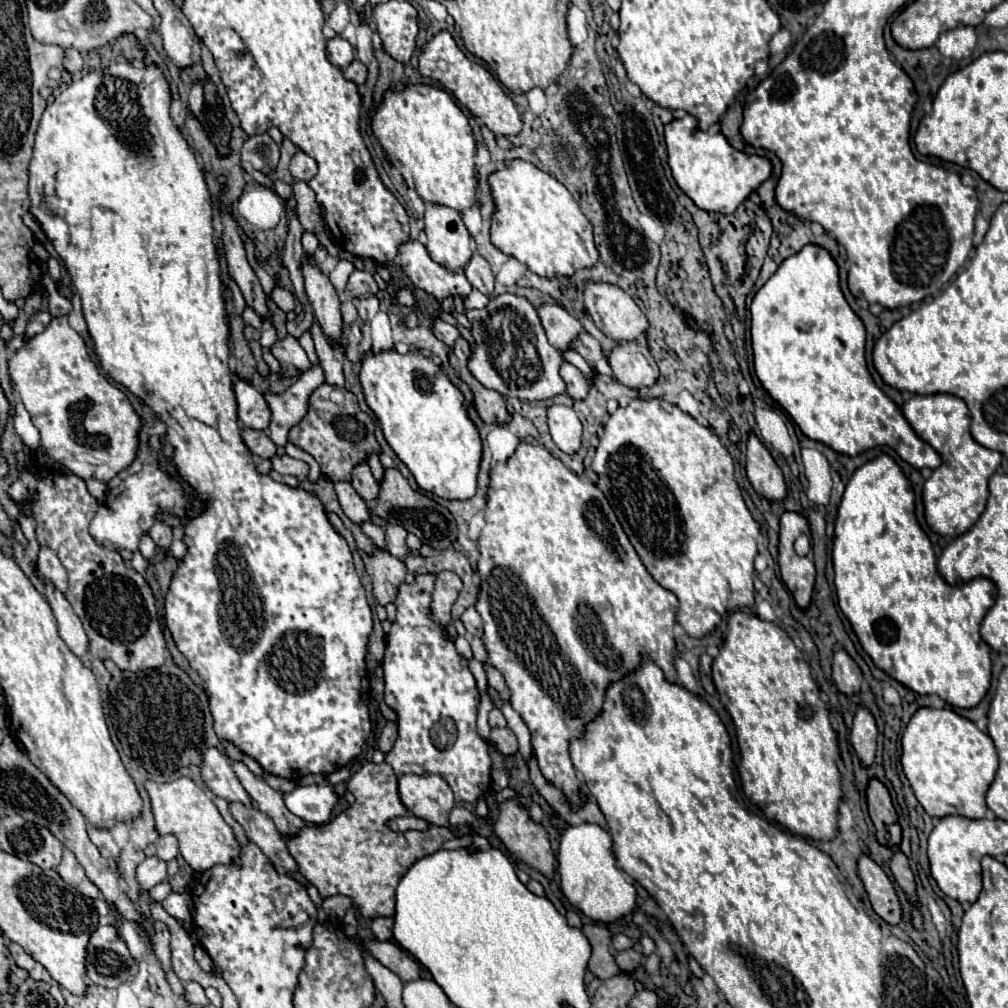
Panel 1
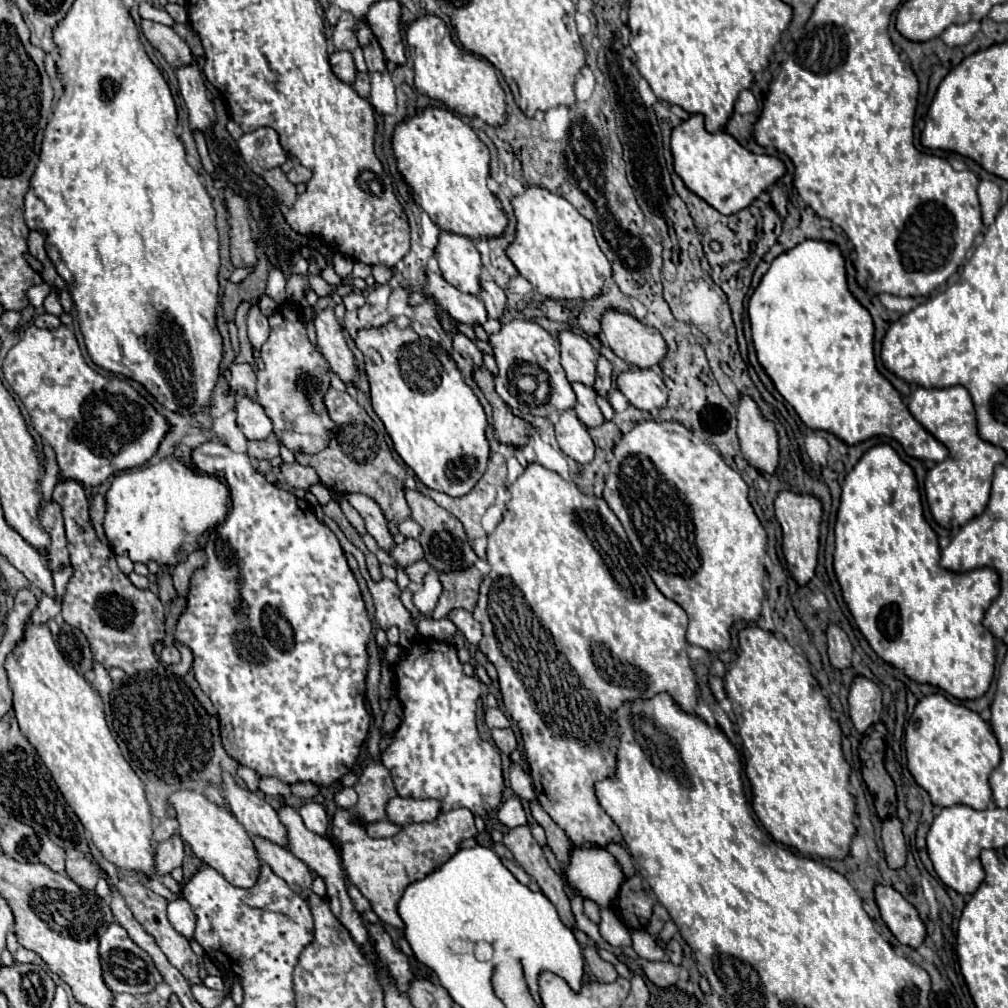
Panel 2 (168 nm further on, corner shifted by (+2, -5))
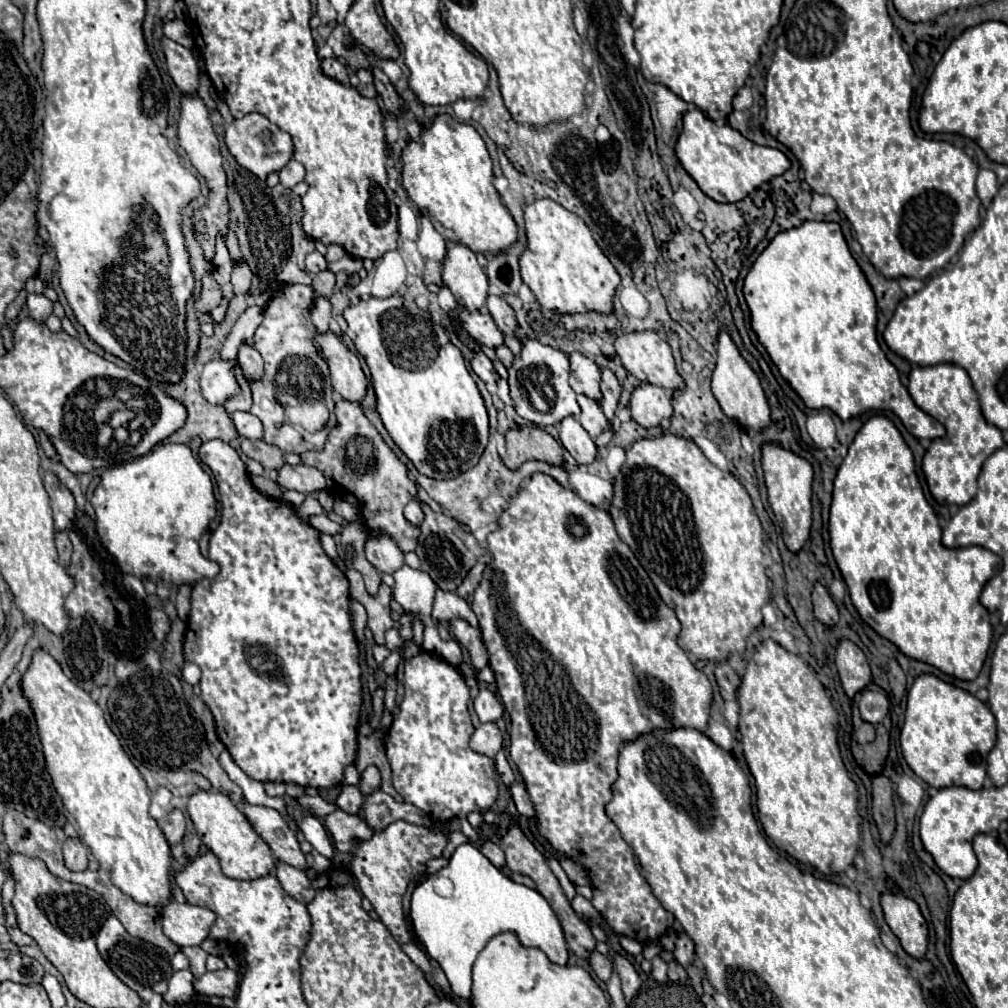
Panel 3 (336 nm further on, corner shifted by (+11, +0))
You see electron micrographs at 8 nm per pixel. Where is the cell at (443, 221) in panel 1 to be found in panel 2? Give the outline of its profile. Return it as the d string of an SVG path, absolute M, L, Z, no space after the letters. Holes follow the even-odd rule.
M442 230L438 236L436 258L446 282L450 282L460 292L480 292L480 252L468 236Z

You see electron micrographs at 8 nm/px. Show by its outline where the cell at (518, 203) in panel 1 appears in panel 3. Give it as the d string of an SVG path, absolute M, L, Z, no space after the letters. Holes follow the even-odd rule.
M537 199L525 207L525 229L529 243L519 261L521 275L523 283L529 285L543 309L561 315L589 311L613 313L613 295L621 277L581 217L551 199Z

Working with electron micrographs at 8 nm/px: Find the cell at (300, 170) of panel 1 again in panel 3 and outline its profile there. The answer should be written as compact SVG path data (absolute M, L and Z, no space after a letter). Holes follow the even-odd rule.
M291 159L291 161L279 171L281 185L285 185L285 187L295 187L299 181L303 181L303 177L305 177L305 167L303 167L299 161L295 161L295 159Z

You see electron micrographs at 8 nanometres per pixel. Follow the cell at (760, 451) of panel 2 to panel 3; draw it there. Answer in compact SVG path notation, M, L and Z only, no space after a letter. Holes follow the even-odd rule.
M723 327L721 333L719 333L719 341L717 341L717 367L713 371L711 389L713 389L713 395L719 401L721 409L725 411L725 415L735 419L739 425L743 425L747 429L749 427L765 429L769 425L769 421L771 421L769 419L769 405L767 405L763 387L759 383L759 377L751 369L751 365L743 359L743 355L739 353L739 349L733 343L727 327Z

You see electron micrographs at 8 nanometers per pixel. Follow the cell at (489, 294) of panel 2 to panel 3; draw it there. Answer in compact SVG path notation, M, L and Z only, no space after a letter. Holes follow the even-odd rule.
M489 295L487 299L487 309L491 313L491 317L495 319L495 323L499 325L499 329L505 333L505 335L515 335L517 331L517 317L515 317L515 311L499 297L495 295Z

